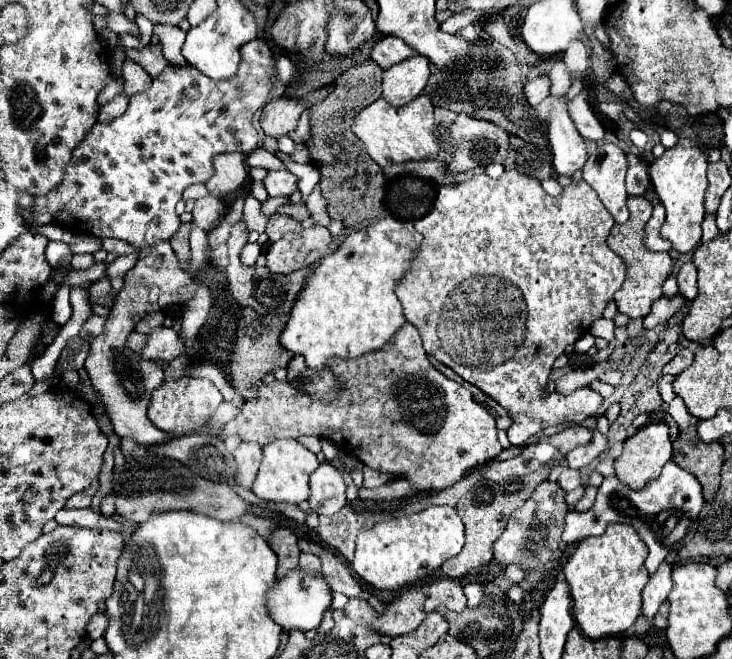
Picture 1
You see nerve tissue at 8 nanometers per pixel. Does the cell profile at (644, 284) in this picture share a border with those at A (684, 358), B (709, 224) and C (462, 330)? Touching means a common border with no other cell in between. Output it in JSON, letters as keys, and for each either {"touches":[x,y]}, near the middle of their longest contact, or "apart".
{"A":"apart","B":"apart","C":{"touches":[616,255]}}

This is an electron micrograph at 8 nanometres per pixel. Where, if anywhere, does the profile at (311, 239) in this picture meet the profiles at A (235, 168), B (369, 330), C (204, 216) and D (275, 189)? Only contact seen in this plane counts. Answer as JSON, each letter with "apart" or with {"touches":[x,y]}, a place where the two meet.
{"A":"apart","B":{"touches":[318,260]},"C":"apart","D":"apart"}

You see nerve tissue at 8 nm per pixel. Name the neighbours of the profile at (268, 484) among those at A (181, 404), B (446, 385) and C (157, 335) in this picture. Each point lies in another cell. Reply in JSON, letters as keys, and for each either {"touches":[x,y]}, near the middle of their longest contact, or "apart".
{"A":"apart","B":{"touches":[279,439]},"C":"apart"}

